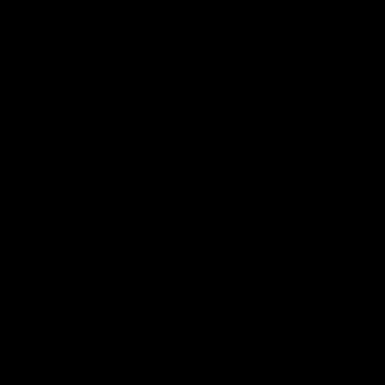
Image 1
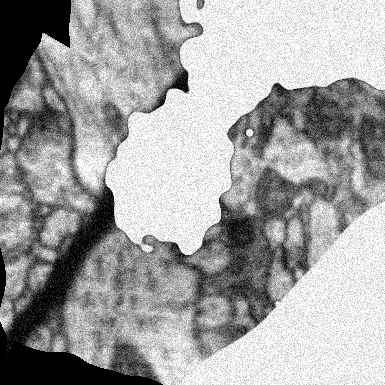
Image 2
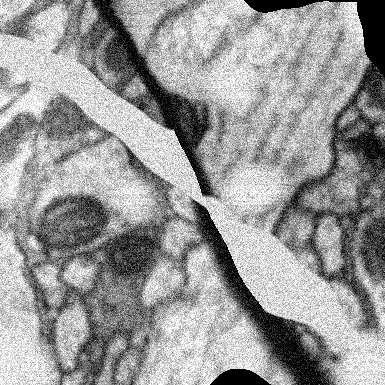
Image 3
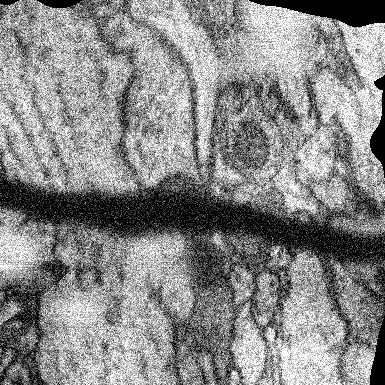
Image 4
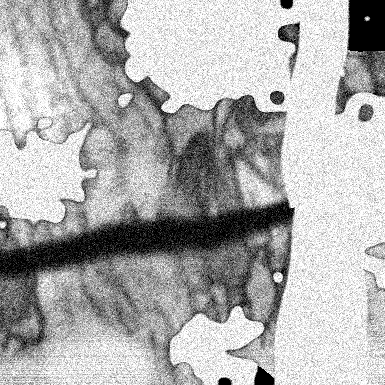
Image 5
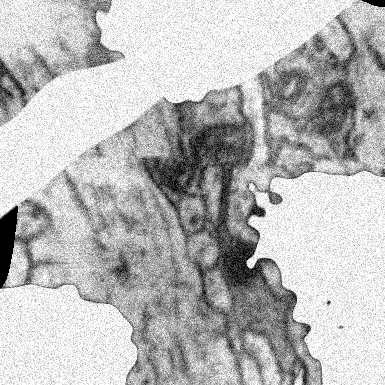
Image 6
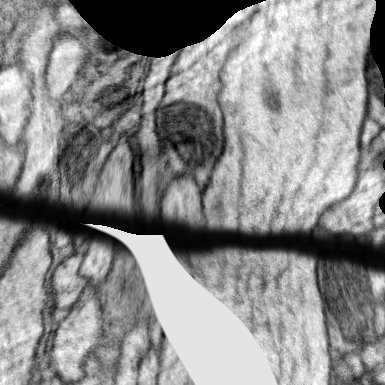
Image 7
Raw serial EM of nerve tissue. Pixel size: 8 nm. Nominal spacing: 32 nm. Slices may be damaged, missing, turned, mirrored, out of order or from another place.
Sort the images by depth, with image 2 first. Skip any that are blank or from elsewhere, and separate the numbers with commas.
2, 4, 5, 3, 7, 6

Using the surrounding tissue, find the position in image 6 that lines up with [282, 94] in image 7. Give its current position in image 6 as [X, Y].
[84, 57]

